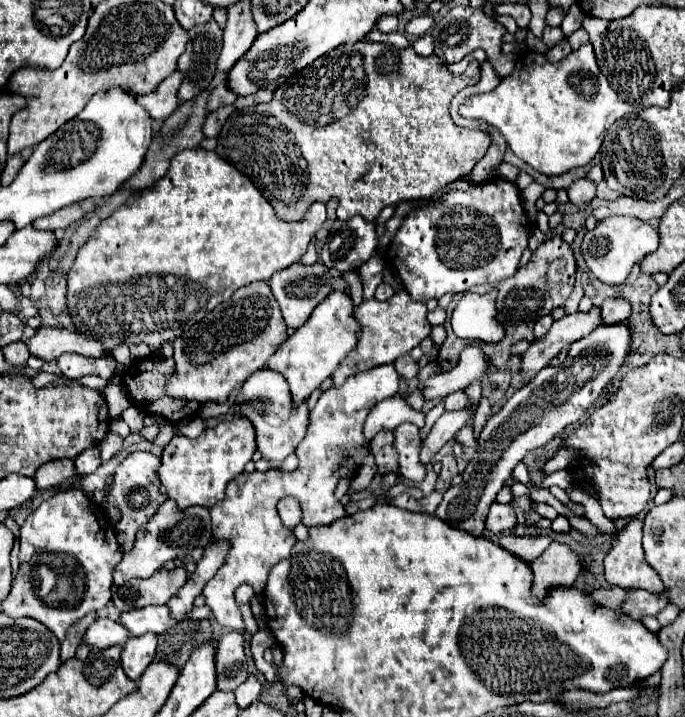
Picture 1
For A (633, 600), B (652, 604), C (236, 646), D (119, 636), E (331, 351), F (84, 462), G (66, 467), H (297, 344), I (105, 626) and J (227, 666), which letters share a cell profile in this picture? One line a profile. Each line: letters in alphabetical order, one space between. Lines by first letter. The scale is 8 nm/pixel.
A B
C J
D I
E H
F
G

